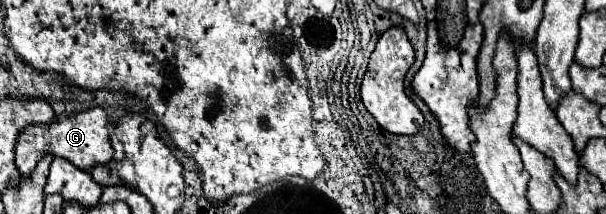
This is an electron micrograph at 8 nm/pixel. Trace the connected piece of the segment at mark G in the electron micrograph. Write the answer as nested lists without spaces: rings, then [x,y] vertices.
[[[94,107],[90,111],[74,113],[68,115],[60,121],[52,121],[48,125],[30,125],[22,135],[18,135],[16,141],[16,167],[22,175],[30,175],[34,171],[38,157],[44,153],[50,153],[54,157],[64,157],[76,167],[90,171],[96,163],[108,163],[112,159],[112,145],[110,145],[110,135],[108,135],[108,119],[106,111],[102,107]]]

